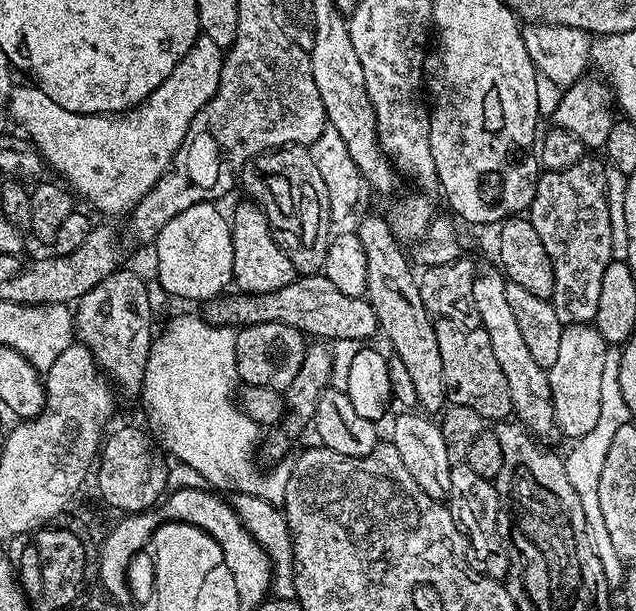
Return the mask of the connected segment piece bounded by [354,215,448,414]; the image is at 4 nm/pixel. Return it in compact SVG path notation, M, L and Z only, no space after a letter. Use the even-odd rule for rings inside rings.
M364 216L354 228L366 254L366 299L372 303L379 331L392 343L394 356L402 360L414 382L419 411L440 414L446 408L448 395L442 378L442 353L438 350L438 334L433 317L422 306L422 294L417 273L409 257L396 239L387 219L381 216Z

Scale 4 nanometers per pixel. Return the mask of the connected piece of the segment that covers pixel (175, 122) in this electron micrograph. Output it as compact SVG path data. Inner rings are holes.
M202 34L197 36L192 48L180 59L178 66L174 66L166 82L162 82L162 86L158 86L158 90L151 92L141 104L129 108L123 114L91 116L81 112L71 112L58 106L54 98L47 96L41 88L31 82L17 83L7 93L6 111L14 124L21 128L17 129L40 151L49 169L55 175L57 172L61 176L59 177L61 181L68 180L64 182L79 199L81 196L86 203L93 204L100 212L127 214L172 165L178 146L182 146L186 138L186 130L190 130L190 122L194 122L198 110L202 110L202 106L206 106L206 102L214 98L222 74L224 57L225 53L211 38L206 38Z

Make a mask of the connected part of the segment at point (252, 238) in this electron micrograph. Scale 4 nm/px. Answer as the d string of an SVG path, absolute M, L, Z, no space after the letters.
M255 202L247 203L238 205L230 212L234 246L232 278L241 293L273 292L295 280L298 273L291 259L272 237L272 226L264 209Z

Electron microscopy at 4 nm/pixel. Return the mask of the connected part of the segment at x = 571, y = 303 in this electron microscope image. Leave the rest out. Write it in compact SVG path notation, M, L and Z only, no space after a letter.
M581 156L574 166L541 171L530 209L532 225L538 230L538 238L542 238L542 246L546 246L553 267L554 288L550 303L564 326L595 321L602 274L613 260L604 177L606 168L590 156Z

